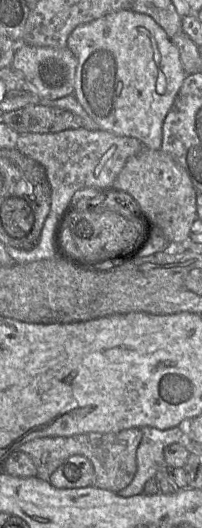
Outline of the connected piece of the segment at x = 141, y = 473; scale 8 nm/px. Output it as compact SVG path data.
M145 427L142 433L142 440L137 448L136 475L126 488L117 493L120 497L142 494L145 483L155 477L158 469L167 465L164 461L164 449L172 444L186 441L185 427L167 430Z

